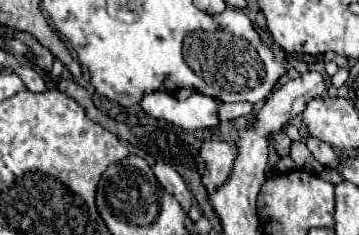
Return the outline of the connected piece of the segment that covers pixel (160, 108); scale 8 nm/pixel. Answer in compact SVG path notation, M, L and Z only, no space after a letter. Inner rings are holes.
M148 93L142 99L142 109L154 119L174 123L182 129L212 129L218 125L218 101L200 93L192 93L186 101L178 101L168 93Z

